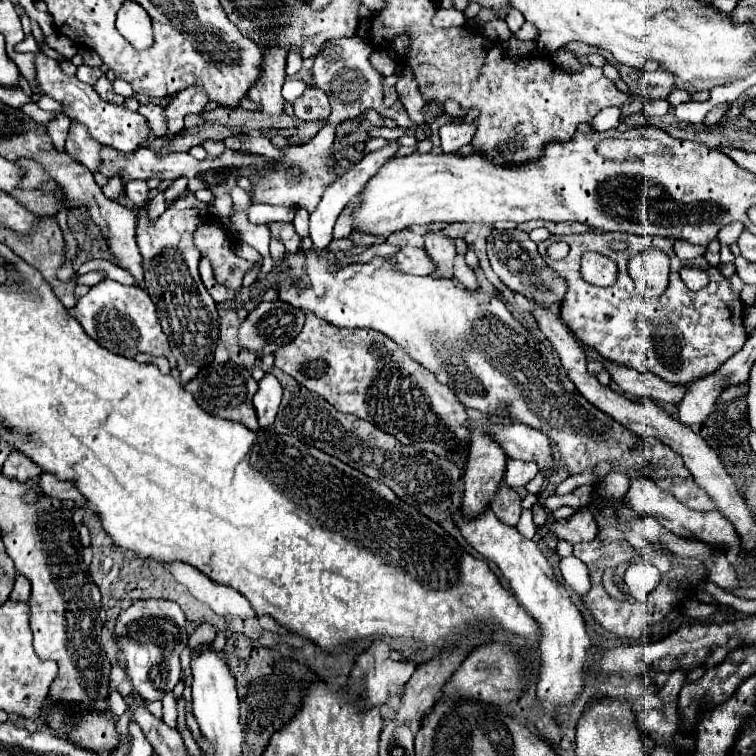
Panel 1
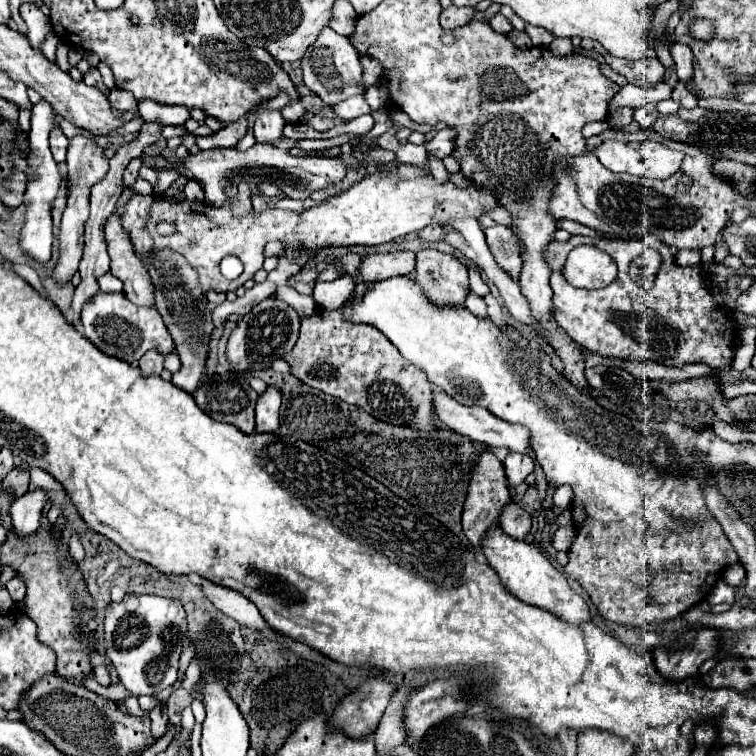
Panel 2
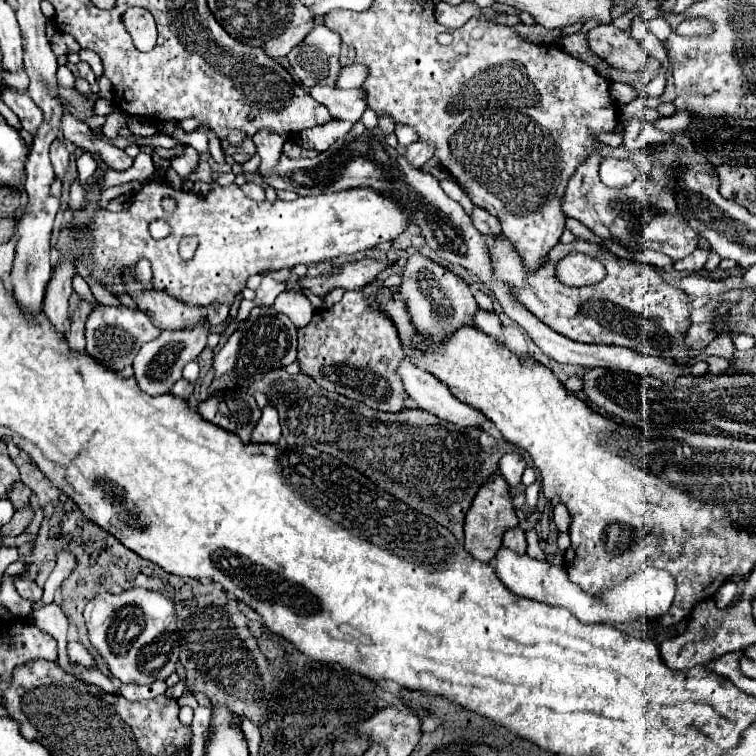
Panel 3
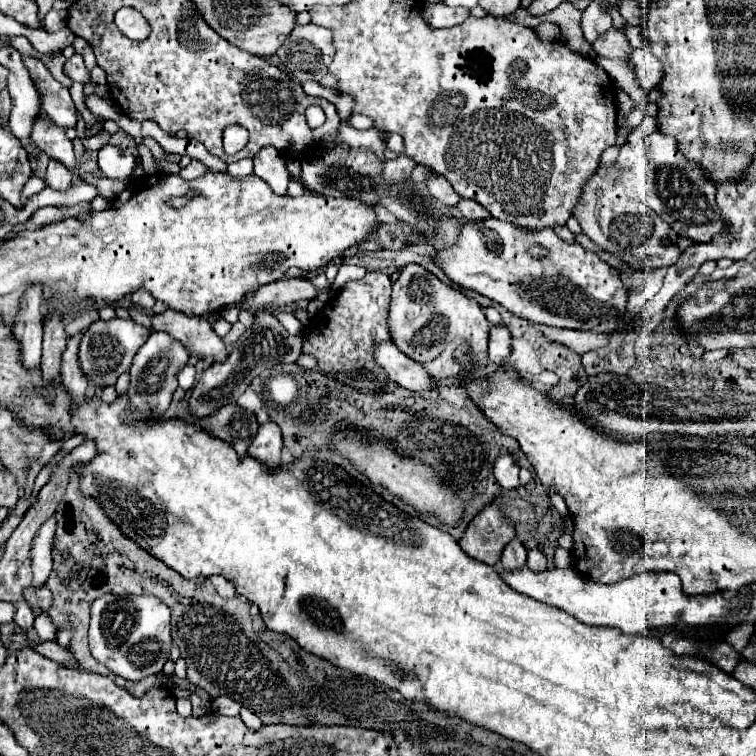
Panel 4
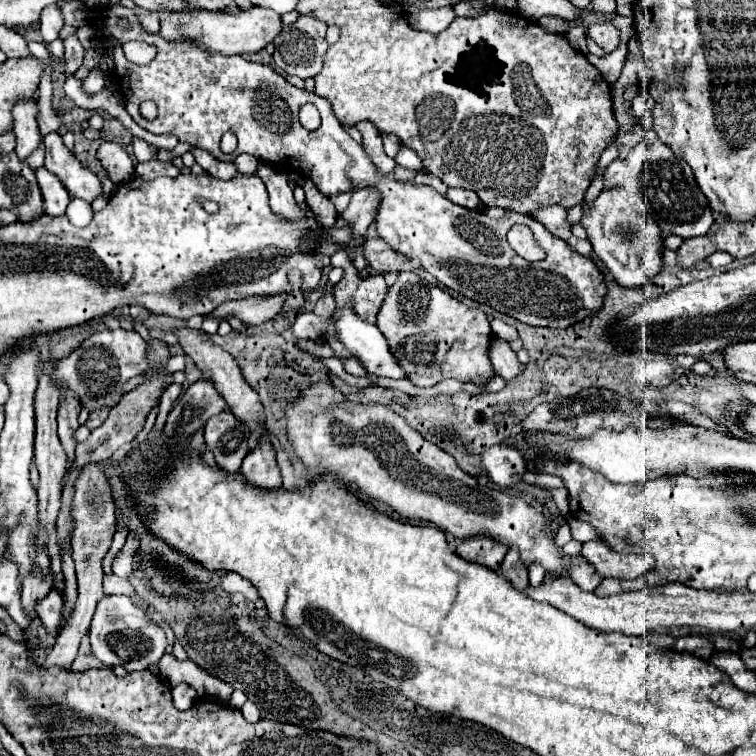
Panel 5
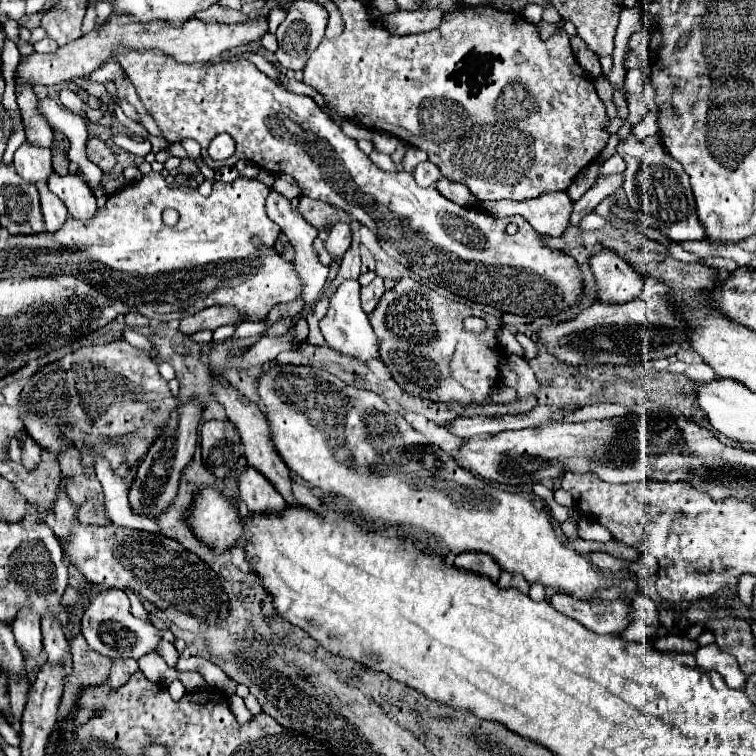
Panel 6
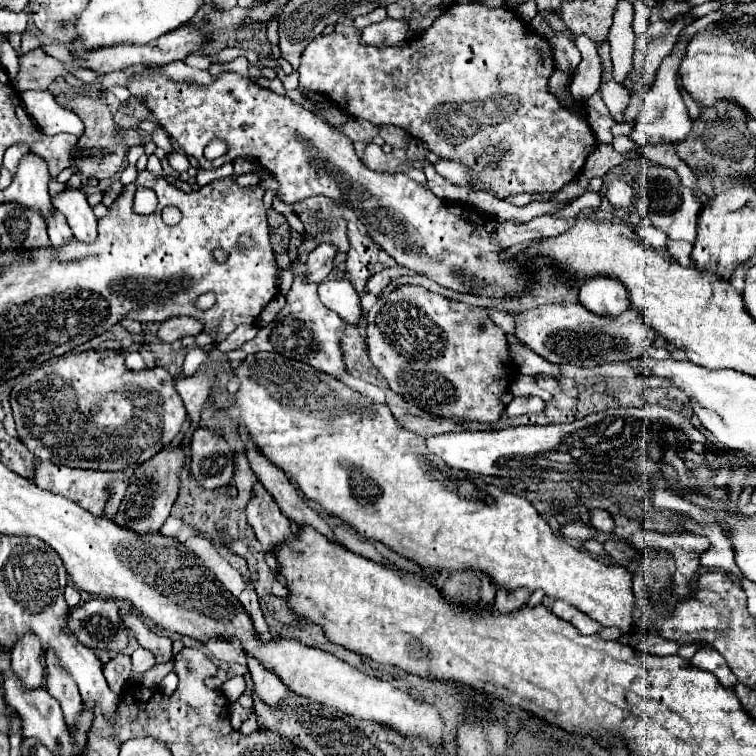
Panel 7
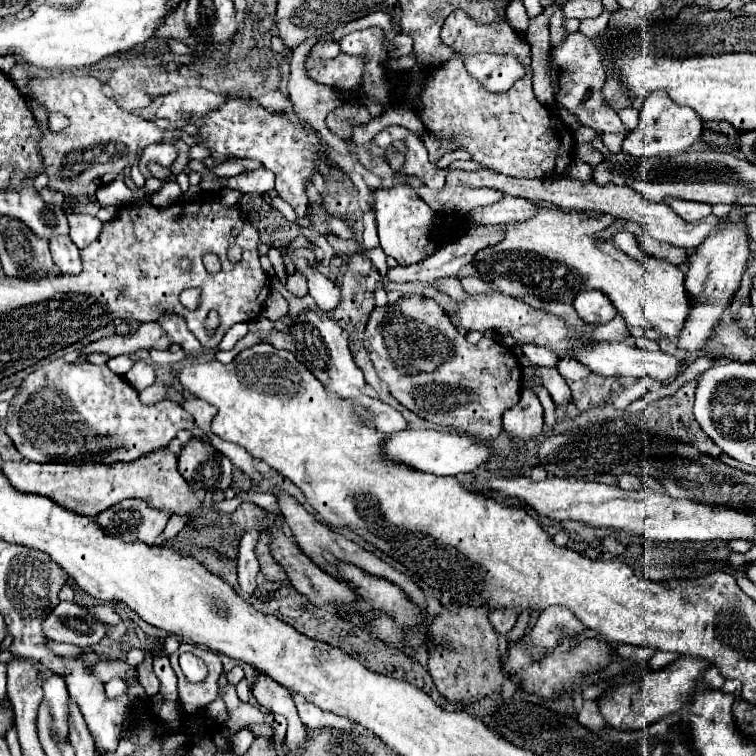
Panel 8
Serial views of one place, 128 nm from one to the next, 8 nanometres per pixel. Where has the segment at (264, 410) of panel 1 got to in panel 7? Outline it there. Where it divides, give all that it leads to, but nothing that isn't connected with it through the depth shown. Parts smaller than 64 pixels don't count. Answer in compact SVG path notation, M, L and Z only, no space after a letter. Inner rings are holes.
M256 482L252 488L252 498L246 506L246 516L248 524L254 528L256 538L260 540L264 552L266 552L266 562L270 568L276 566L274 560L274 546L290 540L294 536L292 532L292 522L280 512L276 500L266 492L266 488Z

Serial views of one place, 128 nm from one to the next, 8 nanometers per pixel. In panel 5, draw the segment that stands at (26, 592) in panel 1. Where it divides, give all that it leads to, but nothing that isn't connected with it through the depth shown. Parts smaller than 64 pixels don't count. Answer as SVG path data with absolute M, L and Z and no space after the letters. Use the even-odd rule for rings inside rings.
M50 590L44 600L38 602L34 608L38 618L40 618L44 628L48 632L58 632L60 630L60 620L62 620L62 594L58 590Z

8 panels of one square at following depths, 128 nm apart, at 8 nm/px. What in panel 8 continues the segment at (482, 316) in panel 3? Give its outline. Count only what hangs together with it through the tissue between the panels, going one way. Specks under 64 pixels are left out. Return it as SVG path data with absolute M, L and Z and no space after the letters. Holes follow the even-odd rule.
M522 390L518 404L504 412L504 430L514 442L528 442L538 438L544 426L544 410L532 390Z

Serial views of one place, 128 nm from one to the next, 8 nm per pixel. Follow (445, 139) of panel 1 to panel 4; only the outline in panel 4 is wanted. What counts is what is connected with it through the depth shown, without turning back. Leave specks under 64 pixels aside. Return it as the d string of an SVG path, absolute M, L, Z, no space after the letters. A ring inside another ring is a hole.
M400 154L396 160L386 162L384 180L392 182L394 178L406 178L406 176L410 176L410 172L412 172L414 168L416 168L414 158L410 158L410 156L406 156L406 154Z

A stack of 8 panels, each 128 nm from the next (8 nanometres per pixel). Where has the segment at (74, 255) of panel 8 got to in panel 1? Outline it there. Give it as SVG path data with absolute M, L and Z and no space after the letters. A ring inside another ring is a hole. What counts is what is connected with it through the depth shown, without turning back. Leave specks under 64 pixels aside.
M56 114L46 124L46 130L48 130L48 134L50 134L50 138L58 150L64 150L64 140L66 140L68 128L70 128L70 118L66 114Z

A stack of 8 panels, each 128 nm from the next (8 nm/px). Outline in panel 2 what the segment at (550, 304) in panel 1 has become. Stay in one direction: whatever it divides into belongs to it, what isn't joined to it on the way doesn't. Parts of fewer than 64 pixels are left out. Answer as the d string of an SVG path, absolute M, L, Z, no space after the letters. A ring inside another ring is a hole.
M494 226L494 228L486 228L486 242L490 246L490 252L496 260L496 264L512 278L518 280L520 278L520 270L522 270L522 248L520 248L520 240L514 236L514 232L506 226Z

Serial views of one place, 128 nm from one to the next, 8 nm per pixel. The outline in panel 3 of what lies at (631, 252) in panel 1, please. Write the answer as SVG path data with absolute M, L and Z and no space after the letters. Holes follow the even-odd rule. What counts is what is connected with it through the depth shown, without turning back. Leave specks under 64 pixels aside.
M494 240L488 250L494 260L494 274L500 280L506 280L514 296L518 296L518 300L534 312L534 316L542 318L544 324L558 334L586 344L624 346L640 354L668 358L678 364L688 364L692 360L690 348L684 344L686 330L690 326L690 296L682 288L666 284L654 266L618 258L606 248L586 240L574 240L570 244L560 242L554 246L548 262L532 276L524 270L518 252L514 252L514 246L508 240ZM570 252L600 258L604 266L608 266L608 276L596 286L570 288L562 284L554 276L554 266Z

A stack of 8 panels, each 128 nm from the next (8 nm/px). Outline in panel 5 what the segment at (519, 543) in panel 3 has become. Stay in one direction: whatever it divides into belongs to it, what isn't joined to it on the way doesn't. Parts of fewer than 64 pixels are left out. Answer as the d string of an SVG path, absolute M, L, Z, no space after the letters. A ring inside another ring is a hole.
M510 548L504 556L504 562L500 564L500 574L516 588L516 590L524 590L528 584L528 570L520 560L518 548Z

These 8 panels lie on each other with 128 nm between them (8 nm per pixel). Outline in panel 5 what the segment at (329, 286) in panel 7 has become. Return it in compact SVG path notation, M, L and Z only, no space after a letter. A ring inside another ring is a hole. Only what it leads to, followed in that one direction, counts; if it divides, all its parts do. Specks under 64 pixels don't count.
M342 308L340 318L334 320L334 326L342 344L350 348L350 354L354 354L370 374L394 380L406 378L406 372L390 352L384 334L376 326L366 324L360 316L354 316L352 308ZM313 312L299 313L296 322L292 326L292 334L296 338L316 340L316 338L322 336L322 332L326 332L330 322L332 322L332 318L322 318Z

